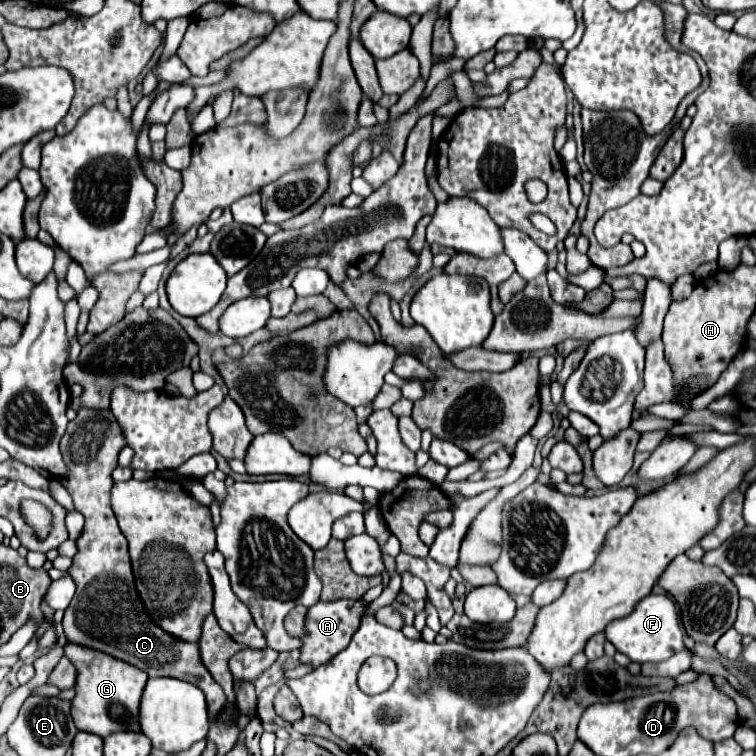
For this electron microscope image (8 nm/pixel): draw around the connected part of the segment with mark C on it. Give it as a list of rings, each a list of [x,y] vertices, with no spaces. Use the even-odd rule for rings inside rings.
[[[81,408],[77,418],[69,422],[63,436],[63,460],[67,464],[67,476],[63,476],[59,482],[73,496],[77,512],[85,516],[85,530],[77,540],[79,552],[69,568],[69,574],[77,584],[77,592],[65,610],[63,630],[69,642],[107,652],[145,670],[151,678],[171,676],[195,684],[203,690],[209,704],[209,716],[213,720],[225,708],[227,698],[221,686],[211,680],[207,668],[203,668],[203,662],[199,660],[199,644],[183,642],[177,636],[163,632],[163,628],[159,628],[147,614],[135,588],[127,540],[119,530],[109,504],[113,486],[111,472],[117,466],[117,454],[123,446],[125,438],[111,410]]]

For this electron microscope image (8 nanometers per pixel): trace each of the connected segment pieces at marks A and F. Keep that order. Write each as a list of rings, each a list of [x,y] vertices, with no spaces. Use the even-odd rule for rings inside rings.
[[[333,600],[333,602],[317,602],[307,610],[305,616],[305,632],[299,638],[301,640],[301,664],[309,666],[321,666],[323,662],[329,662],[333,656],[337,656],[341,650],[345,650],[355,634],[355,630],[361,624],[361,618],[365,616],[369,604],[363,600]]]
[[[666,593],[649,594],[645,596],[635,610],[619,620],[613,620],[605,628],[607,640],[625,656],[629,656],[633,662],[663,662],[671,658],[673,654],[681,652],[683,646],[683,632],[677,618],[677,608],[671,596]]]

